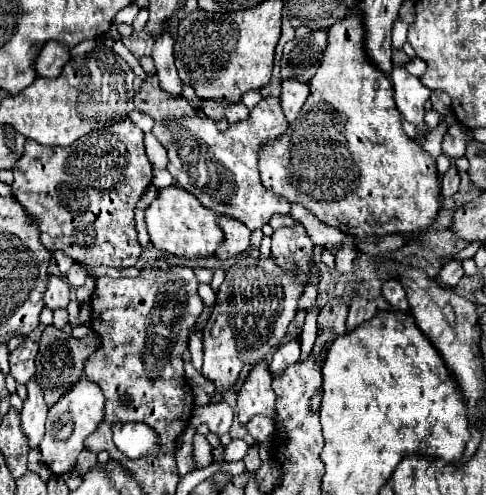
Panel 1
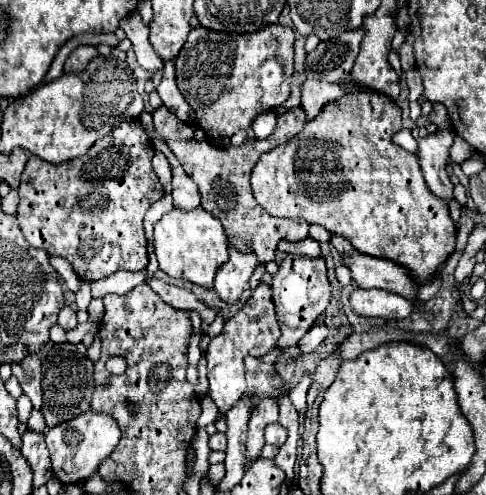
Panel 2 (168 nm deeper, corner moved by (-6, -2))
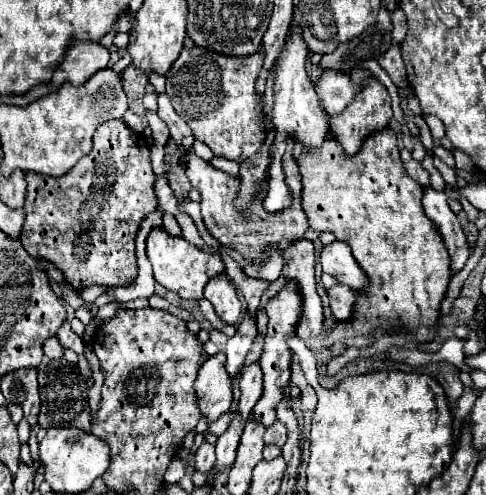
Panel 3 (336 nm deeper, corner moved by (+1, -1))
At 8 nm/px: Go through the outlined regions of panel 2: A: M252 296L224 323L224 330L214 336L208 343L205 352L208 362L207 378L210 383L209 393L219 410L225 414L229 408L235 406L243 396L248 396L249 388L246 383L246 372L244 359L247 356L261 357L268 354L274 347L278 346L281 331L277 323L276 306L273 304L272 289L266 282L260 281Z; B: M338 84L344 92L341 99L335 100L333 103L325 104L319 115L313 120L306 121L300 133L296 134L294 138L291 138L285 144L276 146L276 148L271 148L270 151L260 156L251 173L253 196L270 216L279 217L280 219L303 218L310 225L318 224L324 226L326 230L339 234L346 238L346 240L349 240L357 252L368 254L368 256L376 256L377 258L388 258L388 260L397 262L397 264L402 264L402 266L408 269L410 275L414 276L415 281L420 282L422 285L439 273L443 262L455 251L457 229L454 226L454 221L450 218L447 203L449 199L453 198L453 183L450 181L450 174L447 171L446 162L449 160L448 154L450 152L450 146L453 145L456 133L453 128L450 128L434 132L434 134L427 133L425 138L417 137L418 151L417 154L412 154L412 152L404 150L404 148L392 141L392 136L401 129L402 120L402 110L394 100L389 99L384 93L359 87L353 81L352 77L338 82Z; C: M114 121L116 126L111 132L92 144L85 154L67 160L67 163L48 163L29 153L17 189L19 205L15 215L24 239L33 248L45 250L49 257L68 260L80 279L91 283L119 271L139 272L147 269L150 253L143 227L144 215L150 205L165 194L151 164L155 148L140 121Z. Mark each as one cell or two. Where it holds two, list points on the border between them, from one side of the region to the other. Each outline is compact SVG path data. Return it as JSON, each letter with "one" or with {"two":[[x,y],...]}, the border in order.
{"A":"one","B":{"two":[[417,154],[419,168],[427,187],[435,195],[446,201]]},"C":"one"}

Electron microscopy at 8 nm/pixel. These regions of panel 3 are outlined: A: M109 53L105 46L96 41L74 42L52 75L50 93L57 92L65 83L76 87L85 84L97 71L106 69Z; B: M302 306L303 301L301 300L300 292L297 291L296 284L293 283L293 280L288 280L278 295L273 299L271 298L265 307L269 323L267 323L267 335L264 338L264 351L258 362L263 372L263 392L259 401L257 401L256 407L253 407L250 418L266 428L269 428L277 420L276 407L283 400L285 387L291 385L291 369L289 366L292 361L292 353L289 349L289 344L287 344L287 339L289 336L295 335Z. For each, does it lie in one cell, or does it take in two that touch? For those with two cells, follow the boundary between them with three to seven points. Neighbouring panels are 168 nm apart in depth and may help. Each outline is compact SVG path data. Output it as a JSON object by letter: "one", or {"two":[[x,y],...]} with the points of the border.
{"A":"one","B":"one"}

